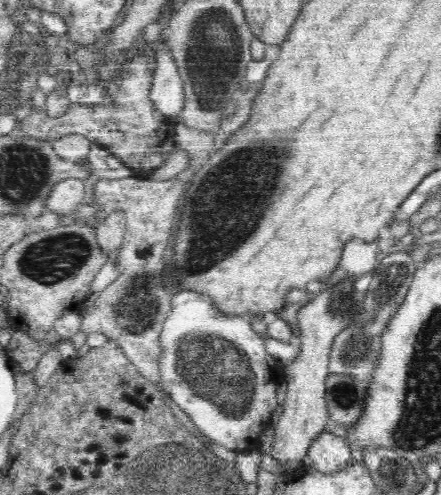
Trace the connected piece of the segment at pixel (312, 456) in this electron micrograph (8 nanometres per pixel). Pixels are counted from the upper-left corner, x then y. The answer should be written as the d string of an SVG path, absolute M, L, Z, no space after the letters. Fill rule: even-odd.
M328 429L315 438L307 454L308 464L325 474L341 470L351 458L351 447L346 438L337 437Z

